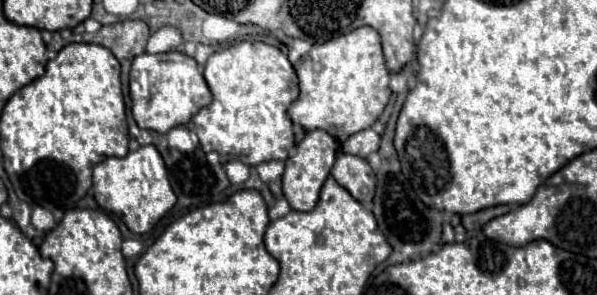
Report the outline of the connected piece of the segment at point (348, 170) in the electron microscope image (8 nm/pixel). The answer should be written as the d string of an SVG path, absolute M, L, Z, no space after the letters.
M341 154L337 156L331 176L351 192L355 200L361 204L369 204L375 194L375 172L367 164L365 158L361 156L351 156L351 154Z

